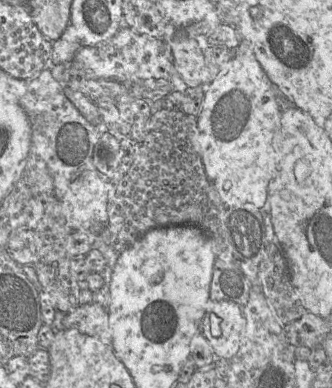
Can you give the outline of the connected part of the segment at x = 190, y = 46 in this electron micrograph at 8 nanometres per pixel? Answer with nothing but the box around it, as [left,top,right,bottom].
[170,28,209,87]

